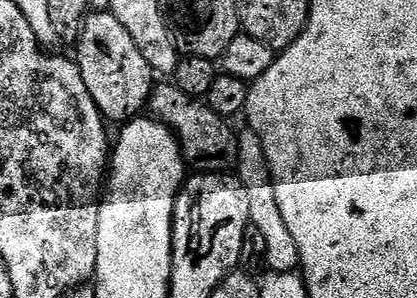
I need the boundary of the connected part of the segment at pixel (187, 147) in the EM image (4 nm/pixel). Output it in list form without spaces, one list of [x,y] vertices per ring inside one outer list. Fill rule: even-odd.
[[[161,83],[152,90],[147,107],[154,118],[166,124],[174,132],[180,142],[183,158],[190,168],[202,174],[226,174],[238,164],[240,153],[238,132],[233,131],[231,127],[233,125],[228,120],[223,119],[219,114],[209,109],[206,102],[185,94],[183,90],[173,83],[168,83],[168,85],[162,85]]]

